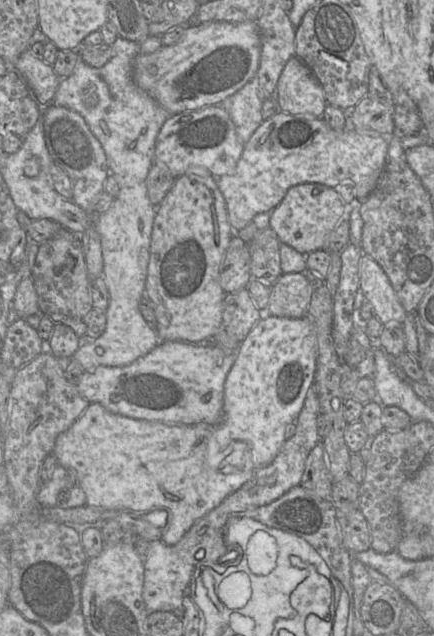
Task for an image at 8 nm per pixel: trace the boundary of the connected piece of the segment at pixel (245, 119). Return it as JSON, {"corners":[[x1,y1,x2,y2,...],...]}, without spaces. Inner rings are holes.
{"corners":[[256,75,220,105,228,112,242,144,246,144,263,122,263,101,259,96,259,82]]}

